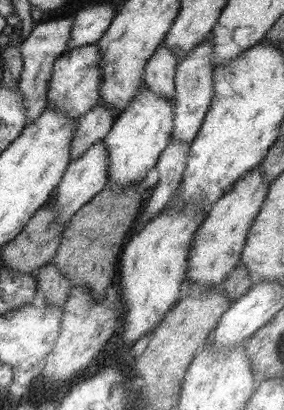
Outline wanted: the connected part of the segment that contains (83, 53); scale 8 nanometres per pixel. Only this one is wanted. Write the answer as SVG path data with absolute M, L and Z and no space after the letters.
M93 43L64 52L52 66L52 76L47 85L47 105L66 112L71 118L78 119L88 113L101 101L99 90L102 83L101 53L99 45Z

